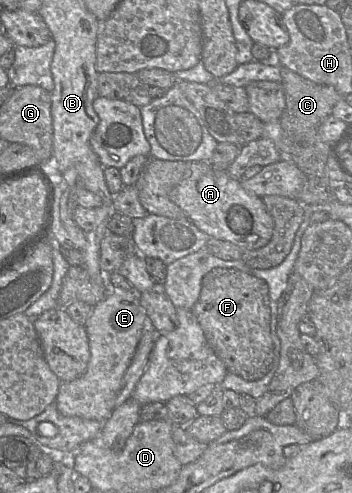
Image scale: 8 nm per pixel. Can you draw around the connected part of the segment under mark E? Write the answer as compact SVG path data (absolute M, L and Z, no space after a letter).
M109 287L108 294L93 306L84 325L90 349L87 368L79 378L60 383L55 400L58 411L65 416L107 420L115 409L123 376L147 326L148 316L140 303L139 294L135 290L111 290Z

